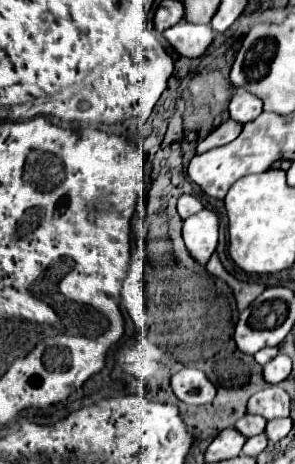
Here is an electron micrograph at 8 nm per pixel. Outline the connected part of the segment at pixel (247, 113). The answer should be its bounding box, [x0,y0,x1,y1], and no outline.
[230,93,262,123]

